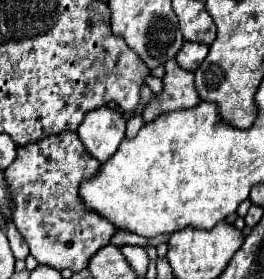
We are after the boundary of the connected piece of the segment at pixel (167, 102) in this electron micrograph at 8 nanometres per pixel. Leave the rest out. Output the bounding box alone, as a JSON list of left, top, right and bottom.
[143,60,201,122]

